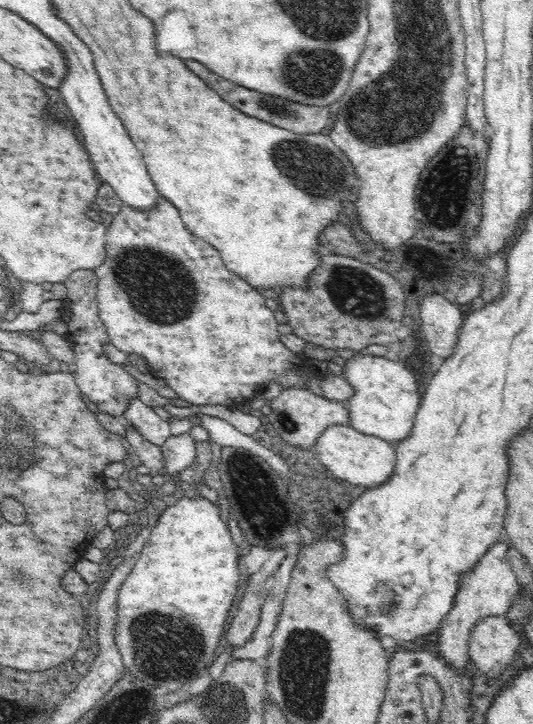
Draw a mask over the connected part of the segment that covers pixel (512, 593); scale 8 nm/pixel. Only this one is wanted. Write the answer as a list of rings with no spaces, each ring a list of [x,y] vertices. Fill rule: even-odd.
[[[502,538],[488,549],[472,570],[459,578],[459,589],[452,610],[444,616],[442,626],[438,628],[440,629],[440,654],[442,658],[450,660],[452,666],[456,668],[462,668],[468,662],[470,630],[487,616],[504,617],[512,607],[517,591],[517,576],[512,571],[512,564],[508,559],[510,550],[512,545],[508,545],[508,539]]]

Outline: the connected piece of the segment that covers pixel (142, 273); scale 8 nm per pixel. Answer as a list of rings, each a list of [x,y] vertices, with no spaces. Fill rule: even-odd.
[[[165,198],[157,200],[152,210],[148,210],[148,214],[136,214],[136,210],[128,210],[128,205],[122,205],[120,212],[113,215],[113,222],[107,228],[107,245],[106,260],[103,266],[97,267],[97,305],[100,313],[101,321],[106,327],[109,341],[116,348],[128,354],[138,354],[150,366],[152,374],[162,378],[166,384],[178,394],[180,400],[188,402],[191,406],[227,406],[232,409],[238,404],[254,399],[254,392],[260,390],[262,384],[267,384],[270,380],[282,380],[282,376],[288,372],[288,368],[294,362],[294,353],[288,352],[288,348],[281,341],[282,334],[278,331],[278,320],[272,311],[266,305],[266,297],[256,291],[255,287],[249,286],[240,277],[232,274],[220,258],[220,254],[216,254],[216,250],[212,250],[212,246],[208,246],[208,242],[200,242],[200,238],[192,238],[192,234],[188,234],[188,230],[184,230],[184,222],[180,218],[180,210],[176,210],[174,204],[168,204]]]

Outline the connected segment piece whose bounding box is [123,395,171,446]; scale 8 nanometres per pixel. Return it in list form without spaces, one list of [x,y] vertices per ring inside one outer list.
[[[138,395],[130,398],[128,410],[123,418],[140,429],[148,441],[158,446],[162,446],[171,436],[169,422],[158,416]]]

